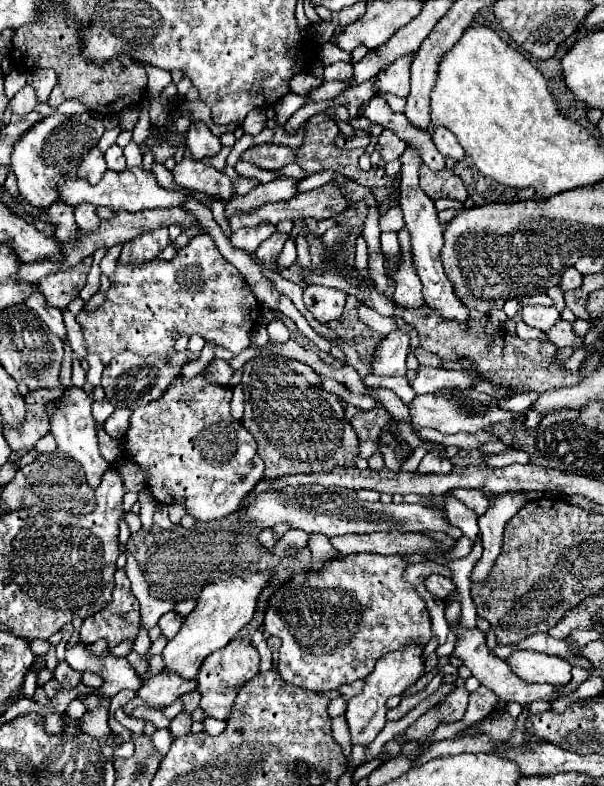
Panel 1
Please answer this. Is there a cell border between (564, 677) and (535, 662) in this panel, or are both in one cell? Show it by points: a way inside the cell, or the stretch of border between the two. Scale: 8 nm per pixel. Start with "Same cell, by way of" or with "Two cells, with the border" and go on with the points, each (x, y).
Same cell, by way of (549, 674)

